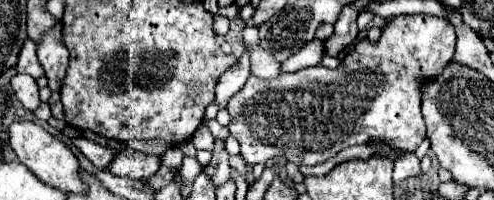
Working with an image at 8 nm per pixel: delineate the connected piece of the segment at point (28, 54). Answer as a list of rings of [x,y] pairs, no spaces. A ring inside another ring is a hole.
[[[27,39],[23,43],[23,49],[19,53],[19,61],[17,61],[17,73],[27,73],[31,77],[41,77],[43,75],[43,67],[41,63],[37,61],[37,55],[35,55],[35,49],[37,49],[37,43],[33,39]]]

